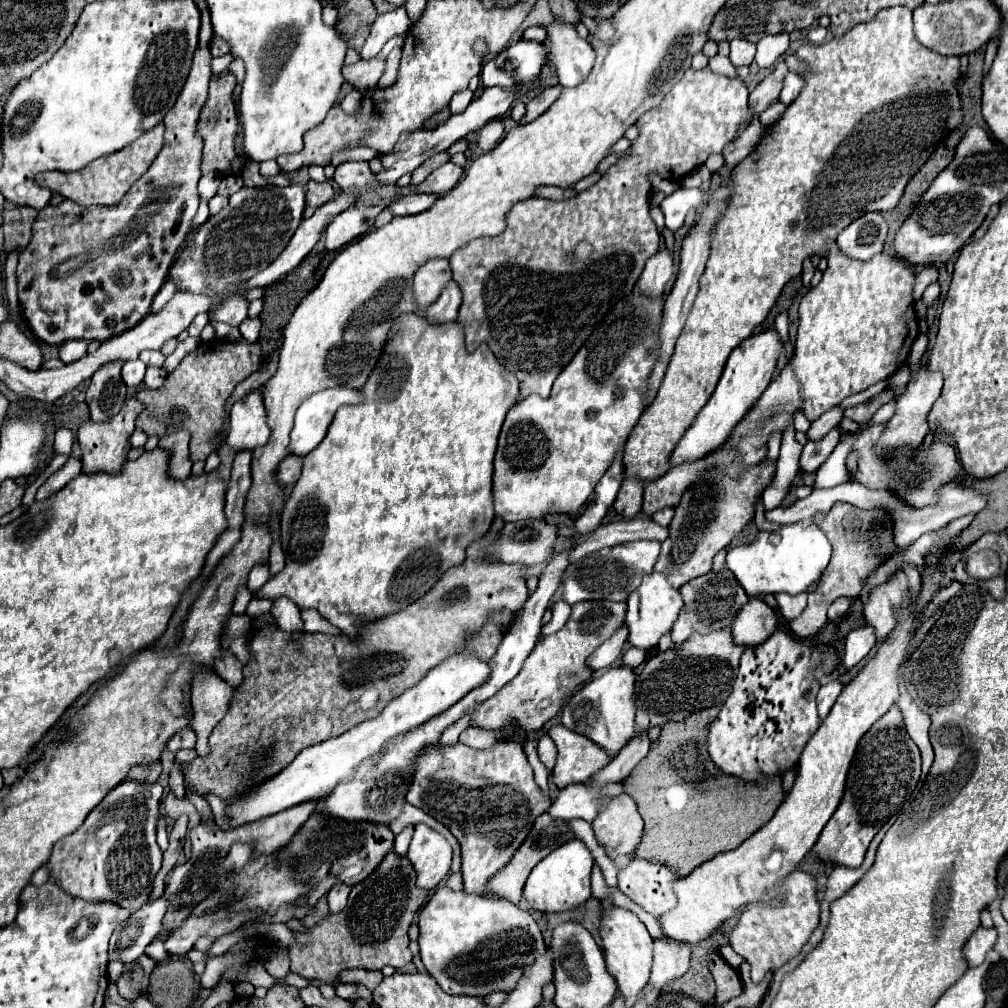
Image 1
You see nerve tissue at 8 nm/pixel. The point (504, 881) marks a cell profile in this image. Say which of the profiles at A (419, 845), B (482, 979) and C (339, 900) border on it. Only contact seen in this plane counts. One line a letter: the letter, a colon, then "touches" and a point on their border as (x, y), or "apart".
A: apart
B: touches (507, 900)
C: apart

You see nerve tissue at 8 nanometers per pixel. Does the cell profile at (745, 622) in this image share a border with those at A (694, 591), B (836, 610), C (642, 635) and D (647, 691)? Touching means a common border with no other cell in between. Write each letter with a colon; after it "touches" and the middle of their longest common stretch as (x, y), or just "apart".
A: touches (739, 611)
B: apart
C: apart
D: touches (734, 640)

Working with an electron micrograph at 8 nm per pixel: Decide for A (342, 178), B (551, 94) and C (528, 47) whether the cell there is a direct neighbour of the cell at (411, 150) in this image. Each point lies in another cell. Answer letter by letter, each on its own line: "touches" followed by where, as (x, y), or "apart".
A: touches (374, 179)
B: touches (533, 94)
C: touches (512, 84)

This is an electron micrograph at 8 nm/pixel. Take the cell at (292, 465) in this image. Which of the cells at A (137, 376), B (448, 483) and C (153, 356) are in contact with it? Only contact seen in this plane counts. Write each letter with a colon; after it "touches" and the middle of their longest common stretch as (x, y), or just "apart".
A: apart
B: touches (301, 471)
C: apart

